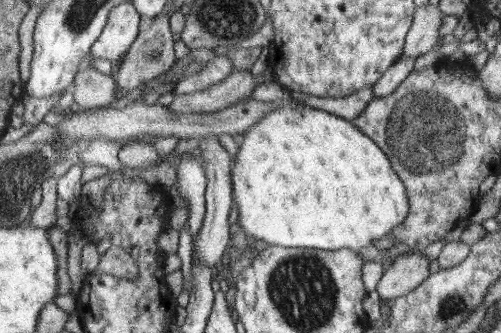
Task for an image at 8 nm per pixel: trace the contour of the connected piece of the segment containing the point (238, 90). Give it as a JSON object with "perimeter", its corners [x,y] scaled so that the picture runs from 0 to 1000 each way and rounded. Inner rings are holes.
{"perimeter":[[[471,210],[405,273],[349,288],[337,327],[357,339],[427,339],[467,312],[483,318],[515,252],[531,249],[525,219],[507,234],[499,216]]]}

